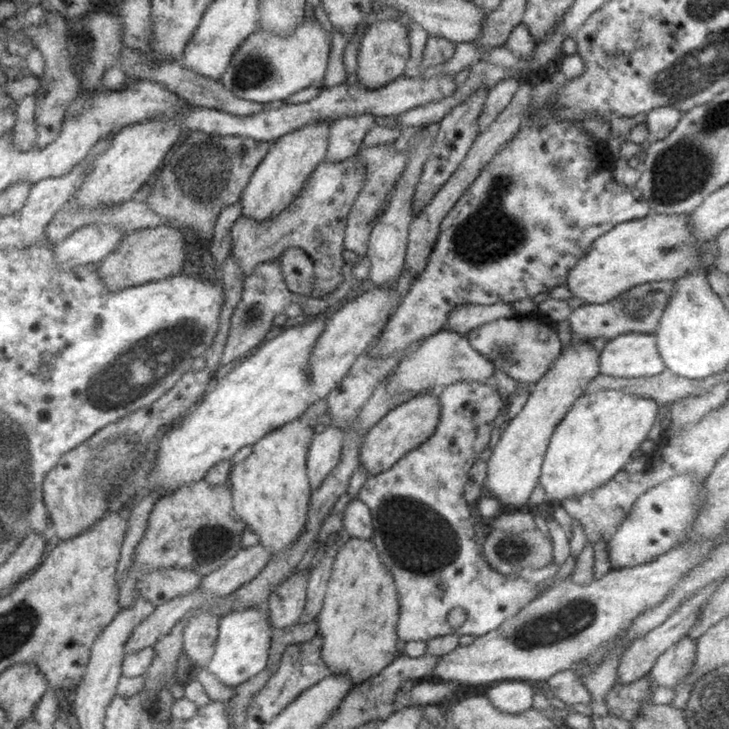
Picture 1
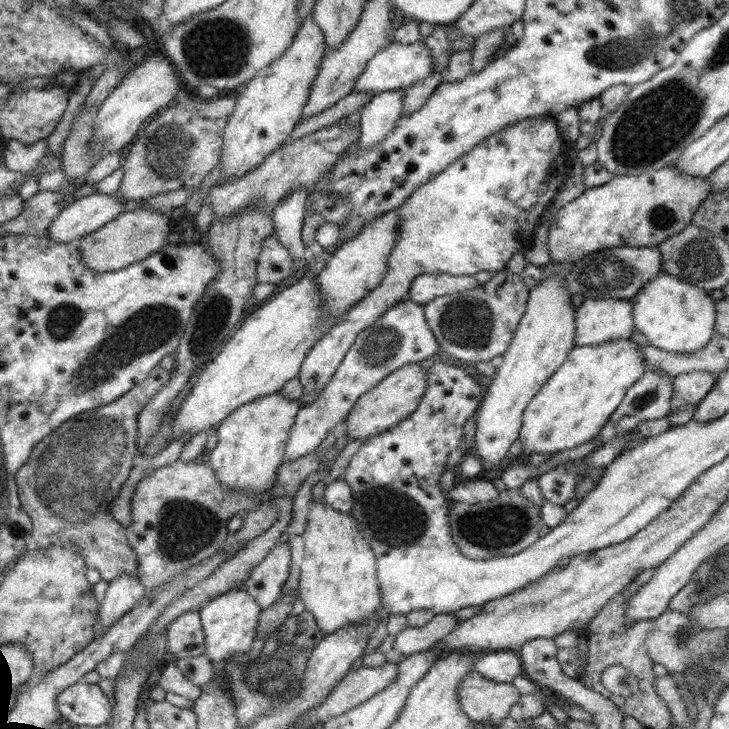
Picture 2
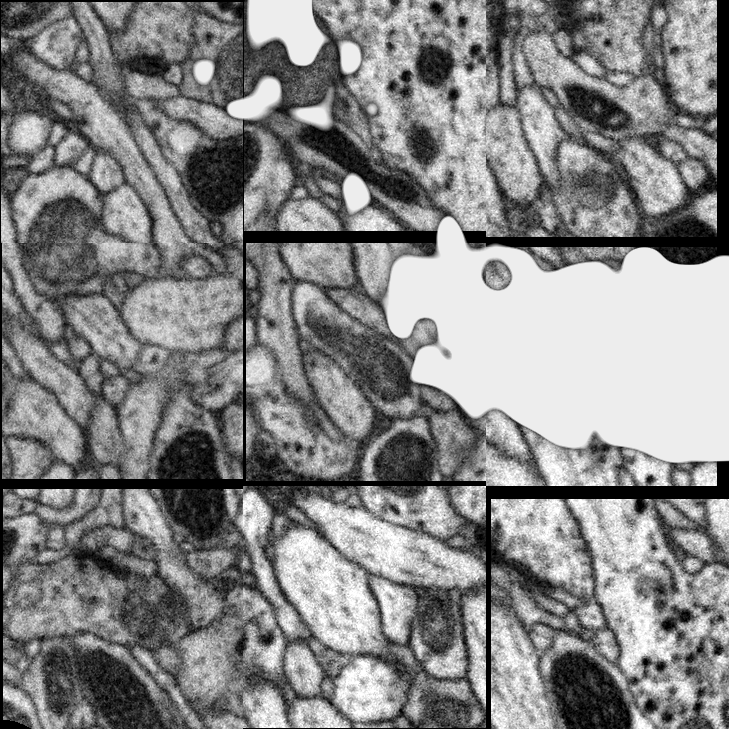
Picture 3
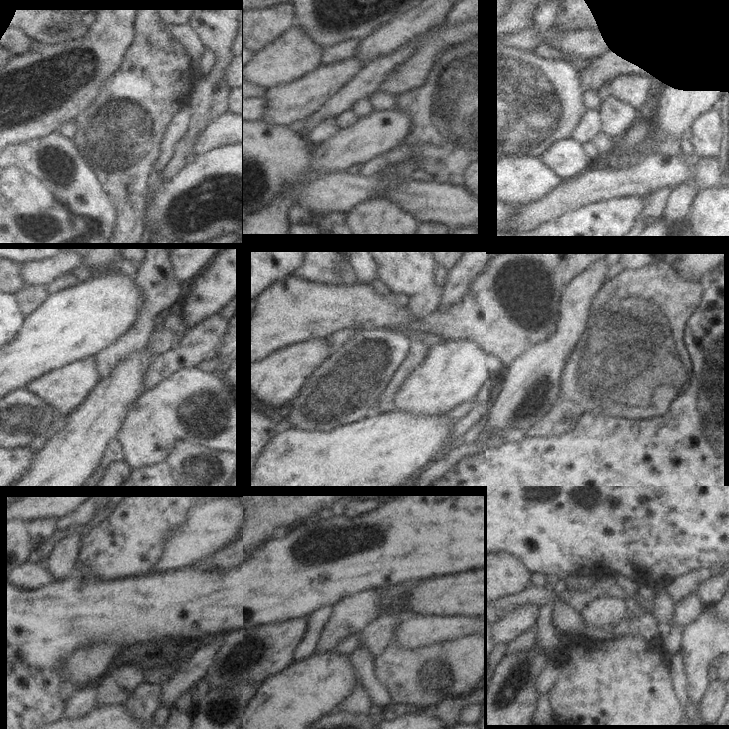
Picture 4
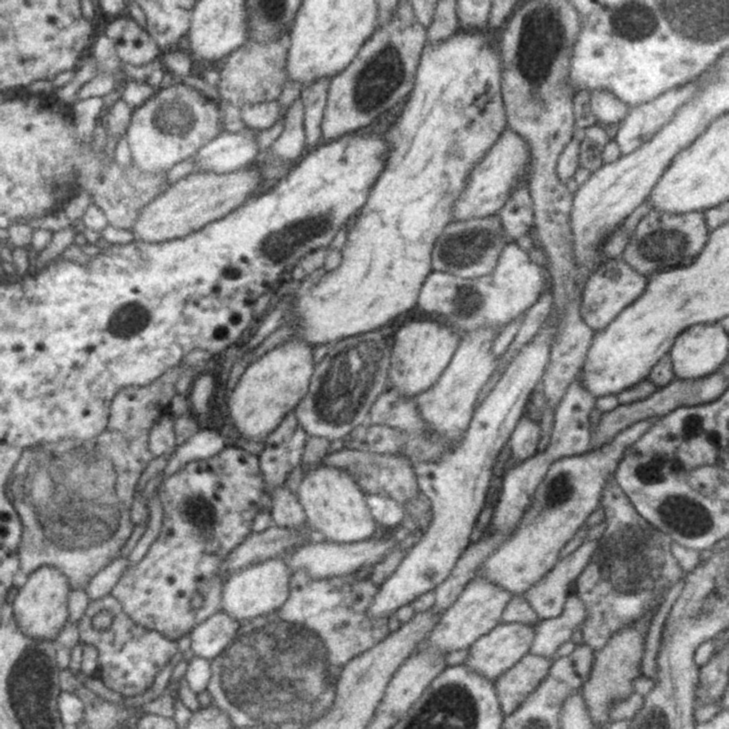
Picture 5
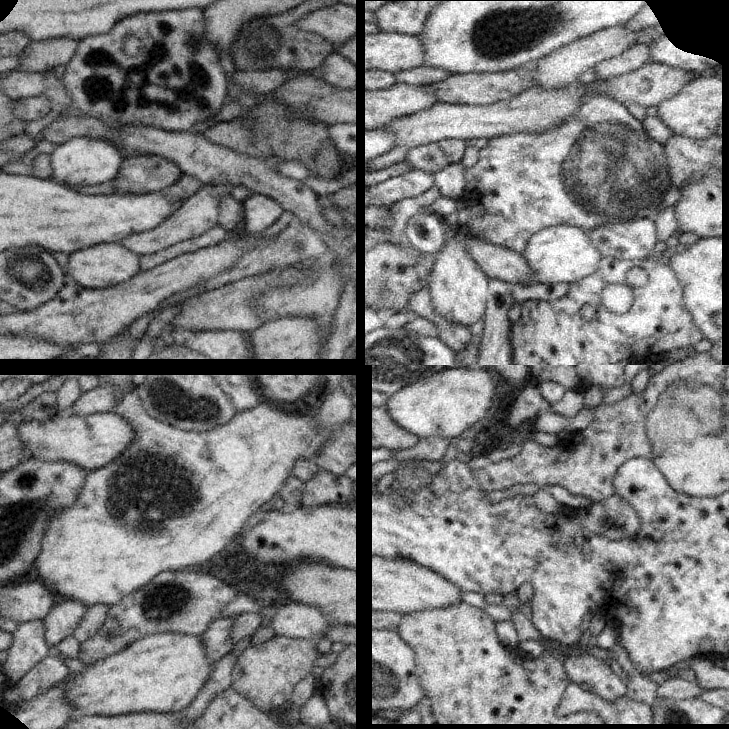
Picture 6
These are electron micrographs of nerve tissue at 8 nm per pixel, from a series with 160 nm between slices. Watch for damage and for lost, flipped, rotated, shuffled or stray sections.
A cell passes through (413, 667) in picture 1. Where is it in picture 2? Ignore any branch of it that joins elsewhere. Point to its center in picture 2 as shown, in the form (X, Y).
(413, 640)

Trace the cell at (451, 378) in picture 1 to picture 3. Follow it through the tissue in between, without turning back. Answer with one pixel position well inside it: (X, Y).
(385, 373)

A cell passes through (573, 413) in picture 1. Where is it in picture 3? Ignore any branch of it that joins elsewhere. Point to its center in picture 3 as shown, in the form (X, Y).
(331, 593)

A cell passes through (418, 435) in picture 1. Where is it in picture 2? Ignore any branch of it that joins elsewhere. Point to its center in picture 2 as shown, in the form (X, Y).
(397, 395)

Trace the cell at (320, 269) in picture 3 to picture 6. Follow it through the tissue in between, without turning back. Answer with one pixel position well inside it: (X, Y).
(447, 404)

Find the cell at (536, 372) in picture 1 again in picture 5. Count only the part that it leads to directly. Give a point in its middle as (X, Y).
(491, 301)

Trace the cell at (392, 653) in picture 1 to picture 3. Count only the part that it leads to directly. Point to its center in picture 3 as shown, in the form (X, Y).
(186, 314)

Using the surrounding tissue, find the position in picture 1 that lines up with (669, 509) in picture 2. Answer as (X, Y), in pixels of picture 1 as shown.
(696, 541)

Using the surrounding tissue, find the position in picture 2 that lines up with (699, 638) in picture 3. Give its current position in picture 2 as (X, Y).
(594, 12)

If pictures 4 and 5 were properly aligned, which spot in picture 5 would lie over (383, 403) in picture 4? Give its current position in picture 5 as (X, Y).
(312, 369)

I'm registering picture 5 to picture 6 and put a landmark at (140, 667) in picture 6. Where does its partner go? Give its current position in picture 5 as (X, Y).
(361, 2)

